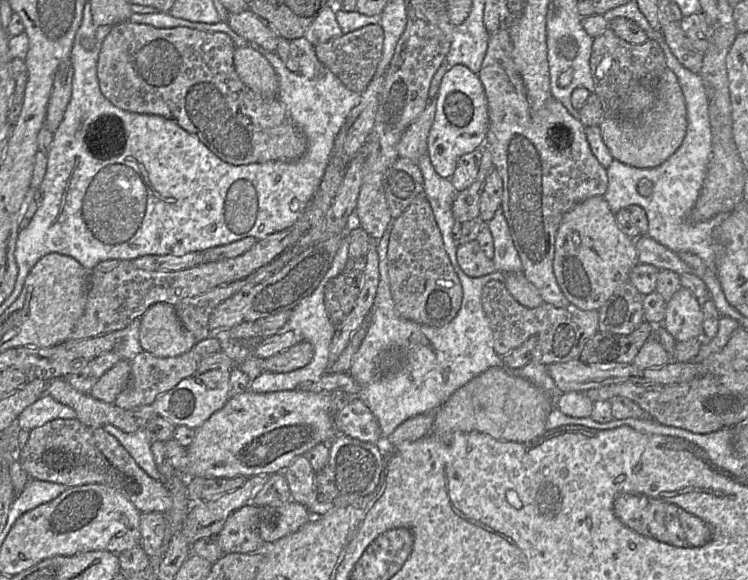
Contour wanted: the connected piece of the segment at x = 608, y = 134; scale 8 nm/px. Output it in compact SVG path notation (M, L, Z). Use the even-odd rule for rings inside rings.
M669 68L663 70L655 104L639 122L606 116L599 127L603 142L614 159L636 168L661 165L677 150L686 134L686 106L676 75Z

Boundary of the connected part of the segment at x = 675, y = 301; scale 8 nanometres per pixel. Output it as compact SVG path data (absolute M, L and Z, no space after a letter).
M681 286L666 302L663 326L676 341L687 341L699 337L702 324L701 301Z

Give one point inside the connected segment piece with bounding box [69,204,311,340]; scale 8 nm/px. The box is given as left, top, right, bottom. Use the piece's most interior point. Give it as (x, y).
(118, 293)

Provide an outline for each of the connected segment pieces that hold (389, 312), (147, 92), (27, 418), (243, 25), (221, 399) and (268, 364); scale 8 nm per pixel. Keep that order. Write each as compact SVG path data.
M428 153L417 162L424 180L426 196L442 235L445 251L457 274L463 291L462 303L454 318L442 327L432 327L405 319L394 306L390 291L387 250L392 227L387 227L376 243L379 258L379 283L369 314L369 326L348 373L359 386L360 398L376 417L381 439L388 438L407 419L437 410L449 397L474 377L490 367L504 367L502 357L494 350L493 332L482 306L482 288L492 280L504 283L506 273L522 272L522 263L513 244L501 207L486 223L494 243L492 262L496 271L481 277L469 277L457 262L457 243L452 236L455 219L452 205L458 191L450 179L440 177L433 168Z
M125 21L113 26L102 43L97 63L99 88L117 108L174 121L229 164L247 165L301 158L307 149L305 135L293 123L282 102L277 98L262 97L241 81L234 66L235 49L232 39L223 32L180 26L155 28Z
M45 393L35 403L28 406L18 417L21 430L31 431L56 419L75 419L76 412L67 405L56 401Z
M251 10L229 13L227 24L239 36L258 44L267 51L276 52L279 35L263 18Z
M232 368L212 369L181 380L174 388L158 396L152 406L160 417L175 427L186 426L196 430L230 398L229 379Z
M302 341L263 361L263 371L287 373L310 363L314 348L310 342Z

